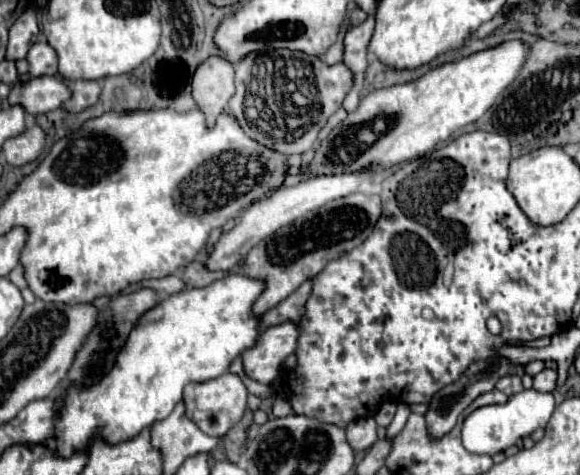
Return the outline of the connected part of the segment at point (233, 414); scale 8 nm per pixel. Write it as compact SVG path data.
M223 373L205 383L189 383L185 387L185 411L205 435L223 437L235 423L241 421L247 407L247 387L233 373Z

